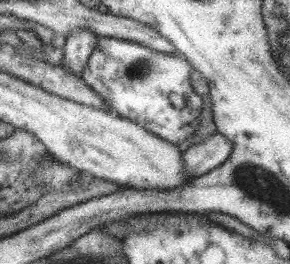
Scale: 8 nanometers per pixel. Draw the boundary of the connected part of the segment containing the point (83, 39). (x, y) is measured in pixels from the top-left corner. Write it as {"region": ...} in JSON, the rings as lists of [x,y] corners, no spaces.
{"region":[[[72,31],[62,47],[61,67],[71,75],[80,77],[88,56],[94,50],[99,37],[90,31]]]}

